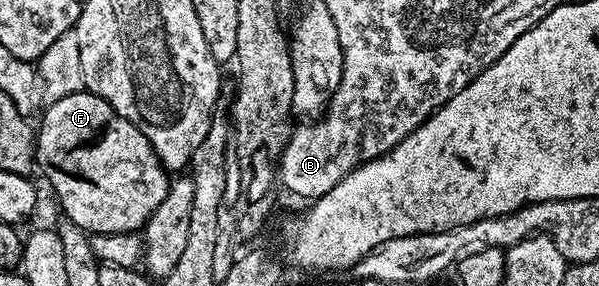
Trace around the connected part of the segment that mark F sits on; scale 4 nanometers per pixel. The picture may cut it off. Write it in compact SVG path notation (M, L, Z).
M81 92L62 96L62 100L47 107L40 130L35 135L35 161L44 169L56 198L60 201L63 217L78 224L89 234L110 232L136 232L147 222L148 217L166 200L170 185L169 171L164 169L152 145L130 120L118 116L106 100L96 94Z

